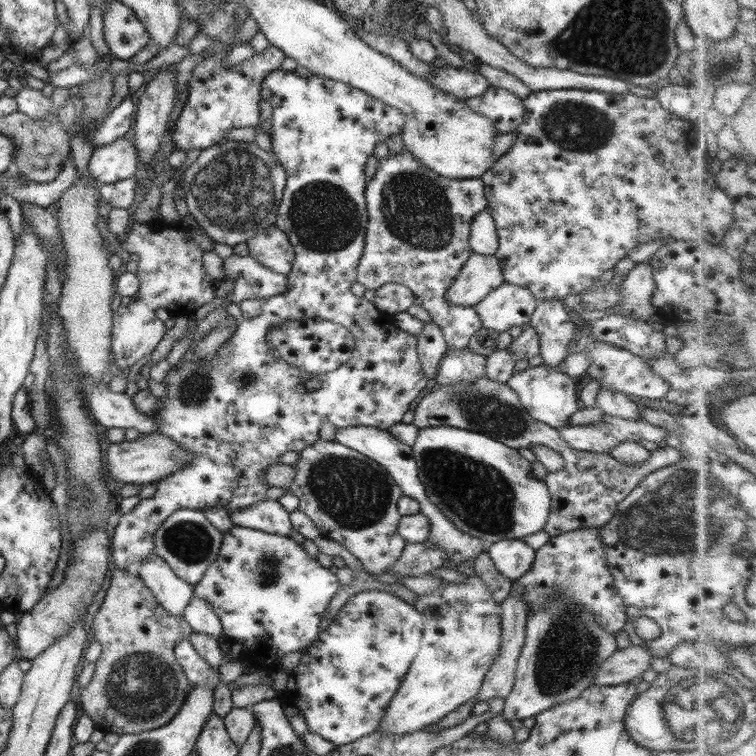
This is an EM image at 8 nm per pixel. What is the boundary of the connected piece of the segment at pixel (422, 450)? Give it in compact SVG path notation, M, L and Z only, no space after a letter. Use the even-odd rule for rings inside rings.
M427 427L418 430L415 442L412 449L412 457L417 466L417 475L421 485L425 488L425 497L431 505L435 505L439 509L439 513L445 516L455 529L462 531L463 533L479 539L483 543L483 551L487 552L491 544L495 544L497 540L522 540L525 536L540 532L543 529L544 522L549 514L549 494L547 486L543 484L542 480L537 480L531 473L530 463L525 458L521 458L516 449L509 448L487 435L479 434L476 432L469 432L459 428L451 427ZM511 458L521 459L521 465L513 464Z

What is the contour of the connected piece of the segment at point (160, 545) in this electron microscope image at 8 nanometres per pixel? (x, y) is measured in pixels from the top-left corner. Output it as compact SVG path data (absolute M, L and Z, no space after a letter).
M180 509L173 512L153 535L153 552L159 560L167 563L173 574L194 585L208 566L216 559L223 536L205 519L200 511Z

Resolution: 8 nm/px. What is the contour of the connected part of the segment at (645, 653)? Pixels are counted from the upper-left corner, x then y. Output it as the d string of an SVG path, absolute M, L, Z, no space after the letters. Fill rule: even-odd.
M629 645L613 651L613 654L599 665L592 685L616 685L628 683L650 668L652 652L639 645Z

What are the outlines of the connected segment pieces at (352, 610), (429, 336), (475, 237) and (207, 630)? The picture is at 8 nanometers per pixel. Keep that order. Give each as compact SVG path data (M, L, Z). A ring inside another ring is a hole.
M363 591L351 596L351 598L341 606L341 610L333 616L333 620L331 620L327 628L318 633L317 638L301 652L299 663L289 673L290 681L287 682L284 688L285 691L289 690L289 692L293 692L293 700L291 700L290 706L294 706L303 714L308 731L319 735L323 740L331 742L335 747L350 744L350 742L358 738L377 731L382 716L384 715L384 710L386 710L390 700L395 696L405 673L409 670L413 657L416 655L422 629L422 617L417 614L410 604L406 604L395 595L384 591Z
M435 323L423 324L420 335L416 337L416 351L421 372L431 380L436 377L440 360L448 348Z
M487 210L478 212L471 221L468 243L475 254L491 256L498 247L498 236L494 220Z
M191 598L181 616L192 628L192 632L203 633L215 639L222 635L219 619L203 599Z

